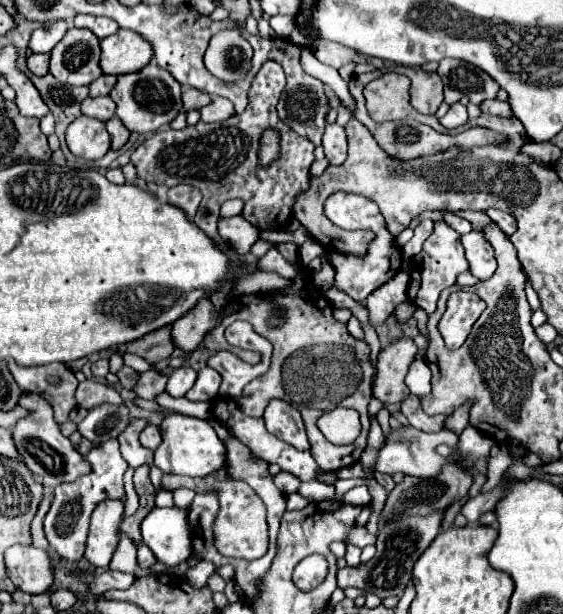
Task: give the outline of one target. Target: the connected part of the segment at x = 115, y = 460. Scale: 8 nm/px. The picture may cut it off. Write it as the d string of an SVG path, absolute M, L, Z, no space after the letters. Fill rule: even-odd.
M107 440L99 448L93 448L85 462L89 462L91 472L85 476L79 476L71 484L59 484L55 488L55 498L51 502L51 508L43 520L45 536L49 540L49 546L59 554L59 558L83 558L85 554L85 540L89 534L89 516L95 510L99 502L107 499L121 499L123 492L123 472L127 470L127 464L119 452L117 440Z

